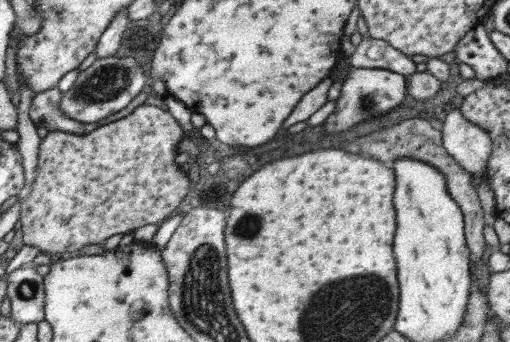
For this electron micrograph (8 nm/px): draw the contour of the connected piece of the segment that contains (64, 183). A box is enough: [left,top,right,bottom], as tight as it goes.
[19,101,191,254]

